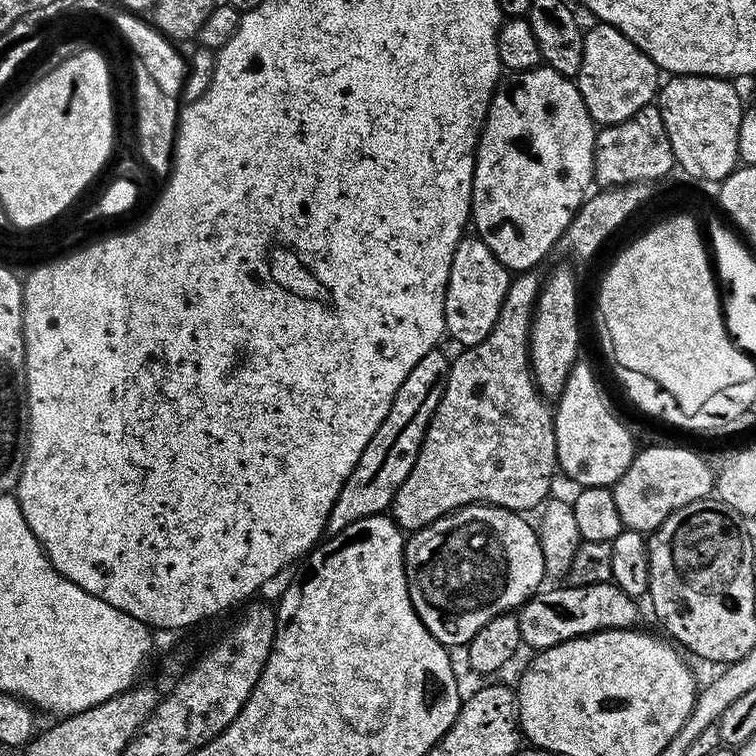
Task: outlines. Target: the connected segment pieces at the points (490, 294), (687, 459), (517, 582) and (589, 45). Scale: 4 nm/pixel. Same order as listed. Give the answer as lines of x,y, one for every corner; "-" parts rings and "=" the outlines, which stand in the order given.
466,238
460,243
456,255
456,264
452,267
452,282
448,286
448,319
449,337
453,336
461,345
461,349
477,348
498,326
498,318
502,314
502,306
508,297
508,291
514,279
513,273
498,262
496,255
479,238
=
648,448
645,452
644,449
637,451
630,470
614,489
625,529
645,534
659,532
672,517
679,517
685,510
707,501
707,496
716,492
716,478
714,468
688,448
=
487,504
464,508
461,512
453,512
445,520
439,520
434,528
440,533
433,540
426,541
417,550
416,556
414,552
410,560
410,568
414,573
412,601
426,630
430,630
430,634
434,634
436,641
445,648
463,649
472,643
481,630
490,626
494,618
523,609
545,587
546,573
540,534
524,520
527,519
519,512
489,508
=
597,23
595,27
588,28
585,35
585,56
578,87
592,121
609,128
634,118
643,108
653,107
662,88
662,73
642,49
626,38
626,34
609,24

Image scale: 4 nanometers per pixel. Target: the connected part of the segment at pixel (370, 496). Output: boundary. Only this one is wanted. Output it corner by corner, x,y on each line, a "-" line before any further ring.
437,350
426,354
422,362
406,378
382,430
370,442
362,462
348,479
332,511
328,523
328,532
335,534
354,526
354,522
362,522
371,516
382,516
389,511
388,507
396,500
396,495
404,488
404,483
416,472
416,463
422,458
429,439
428,427
440,409
442,398
448,389
448,376
452,373
453,361
443,356
443,351

